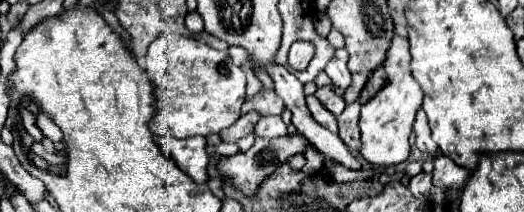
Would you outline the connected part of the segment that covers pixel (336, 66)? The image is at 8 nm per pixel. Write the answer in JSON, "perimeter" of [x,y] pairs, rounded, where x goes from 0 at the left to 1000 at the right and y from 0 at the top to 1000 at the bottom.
{"perimeter":[[[656,226],[641,236],[637,274],[630,283],[630,302],[622,311],[622,349],[634,368],[637,406],[660,425],[672,387],[672,358],[668,358],[668,330],[660,321],[660,292],[664,292],[664,245]]]}

